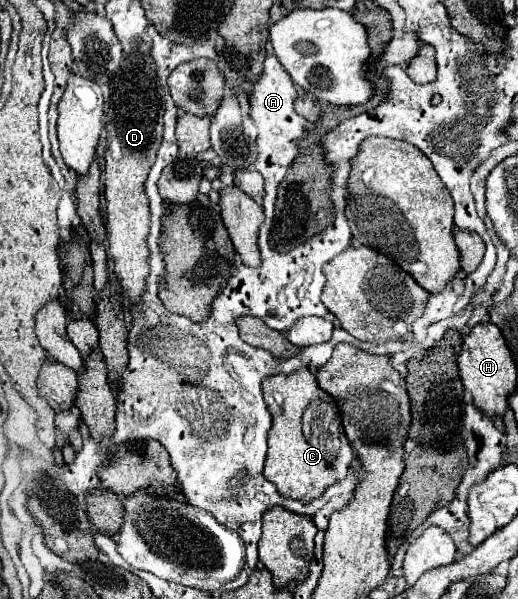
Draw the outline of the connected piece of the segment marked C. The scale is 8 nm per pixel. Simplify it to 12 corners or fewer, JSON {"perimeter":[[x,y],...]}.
{"perimeter":[[301,367],[267,377],[263,475],[307,503],[353,451],[337,403]]}

